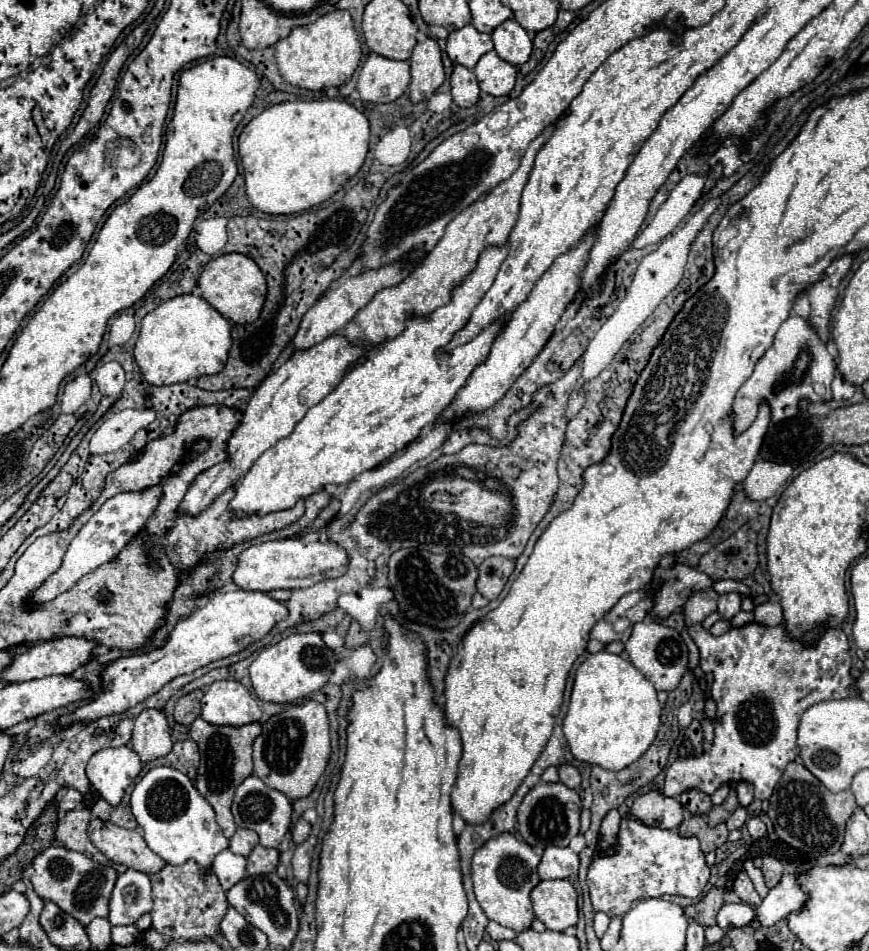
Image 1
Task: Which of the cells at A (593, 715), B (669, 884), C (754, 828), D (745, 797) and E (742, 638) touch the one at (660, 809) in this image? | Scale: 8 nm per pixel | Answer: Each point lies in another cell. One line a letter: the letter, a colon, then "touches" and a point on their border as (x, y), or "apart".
A: apart
B: touches (653, 825)
C: apart
D: apart
E: touches (667, 794)

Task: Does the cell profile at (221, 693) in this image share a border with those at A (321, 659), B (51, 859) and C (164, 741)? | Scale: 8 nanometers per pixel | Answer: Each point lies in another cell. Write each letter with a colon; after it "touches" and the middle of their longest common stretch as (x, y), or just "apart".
A: touches (254, 695)
B: apart
C: apart

